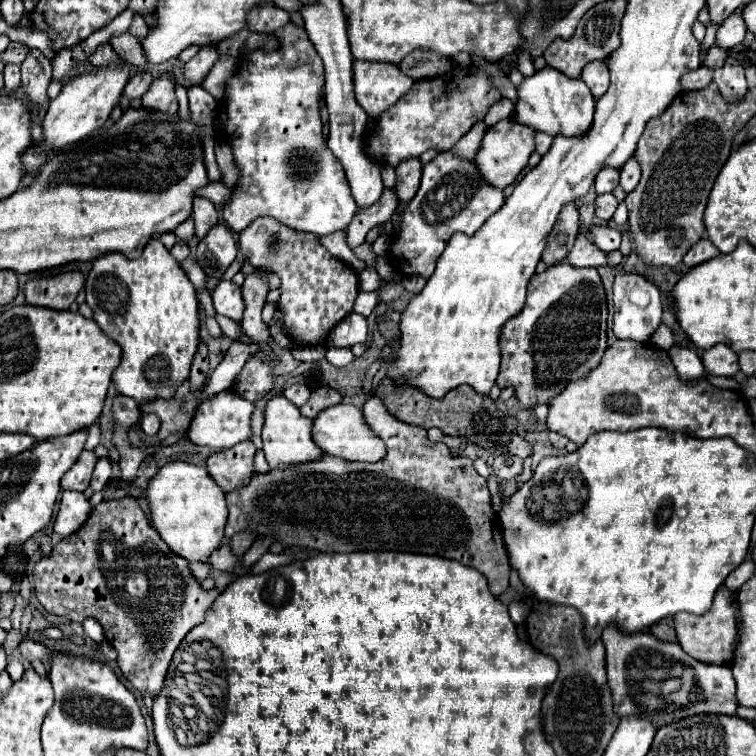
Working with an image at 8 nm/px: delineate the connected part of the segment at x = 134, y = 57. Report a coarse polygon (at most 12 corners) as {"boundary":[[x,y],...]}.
{"boundary":[[128,31],[110,37],[110,47],[132,61],[146,69],[142,45]]}

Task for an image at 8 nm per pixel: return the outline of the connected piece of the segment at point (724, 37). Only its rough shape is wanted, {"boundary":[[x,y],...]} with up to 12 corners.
{"boundary":[[730,15],[716,33],[720,47],[734,47],[744,41],[742,15]]}

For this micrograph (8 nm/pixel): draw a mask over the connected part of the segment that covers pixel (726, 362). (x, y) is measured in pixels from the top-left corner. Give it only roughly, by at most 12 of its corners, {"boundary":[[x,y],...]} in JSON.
{"boundary":[[724,343],[704,351],[708,373],[732,377],[738,355]]}

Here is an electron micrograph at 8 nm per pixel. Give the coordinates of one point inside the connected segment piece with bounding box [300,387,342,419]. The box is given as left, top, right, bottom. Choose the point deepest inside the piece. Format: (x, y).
(323, 397)

